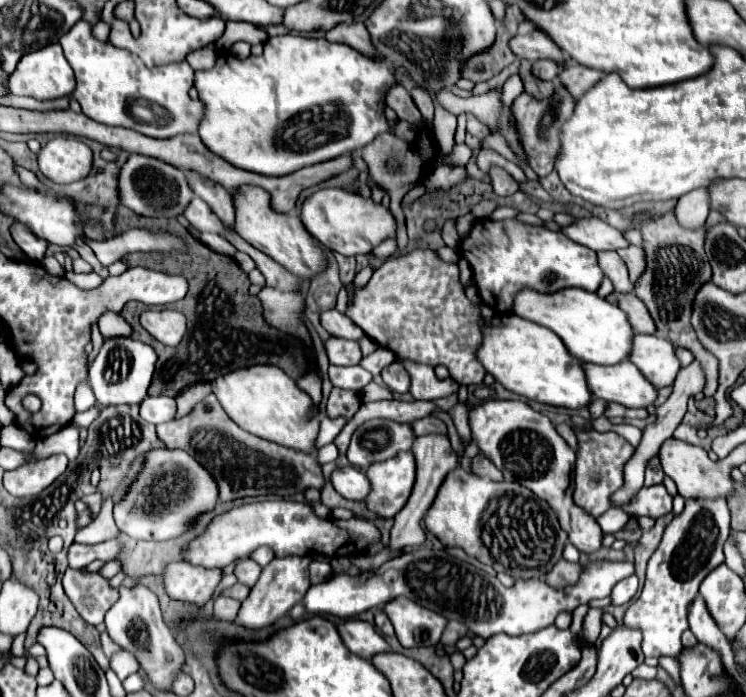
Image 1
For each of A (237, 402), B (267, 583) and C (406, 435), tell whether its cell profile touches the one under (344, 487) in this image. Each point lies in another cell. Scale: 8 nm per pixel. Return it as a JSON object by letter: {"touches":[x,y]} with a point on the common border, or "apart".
{"A":"apart","B":"apart","C":{"touches":[357,467]}}

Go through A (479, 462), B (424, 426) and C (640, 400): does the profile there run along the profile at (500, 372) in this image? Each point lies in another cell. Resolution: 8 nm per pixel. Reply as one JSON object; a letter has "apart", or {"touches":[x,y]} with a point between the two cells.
{"A":"apart","B":"apart","C":{"touches":[586,381]}}

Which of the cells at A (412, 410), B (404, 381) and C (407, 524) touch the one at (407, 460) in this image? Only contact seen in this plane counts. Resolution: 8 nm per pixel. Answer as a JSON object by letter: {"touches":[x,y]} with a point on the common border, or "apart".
{"A":"apart","B":"apart","C":{"touches":[414,482]}}

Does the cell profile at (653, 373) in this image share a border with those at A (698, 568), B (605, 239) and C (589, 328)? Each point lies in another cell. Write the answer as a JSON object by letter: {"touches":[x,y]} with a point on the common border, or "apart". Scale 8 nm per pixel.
{"A":"apart","B":"apart","C":{"touches":[632,347]}}

